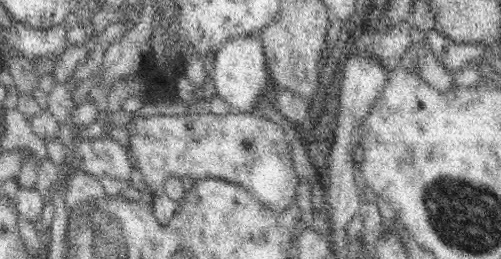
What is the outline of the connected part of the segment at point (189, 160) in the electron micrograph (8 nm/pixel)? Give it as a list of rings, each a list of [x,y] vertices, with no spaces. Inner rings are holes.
[[[117,107],[124,112],[127,123],[120,125],[128,134],[128,149],[135,156],[135,162],[144,176],[148,191],[160,193],[164,181],[171,176],[178,176],[184,182],[193,182],[204,178],[218,178],[239,185],[248,191],[263,207],[270,209],[277,216],[286,213],[295,201],[295,192],[298,185],[298,175],[293,167],[290,147],[282,129],[272,121],[261,119],[254,114],[224,114],[214,115],[212,112],[182,115],[160,115],[150,117],[135,116],[131,109],[126,112],[122,107]]]

